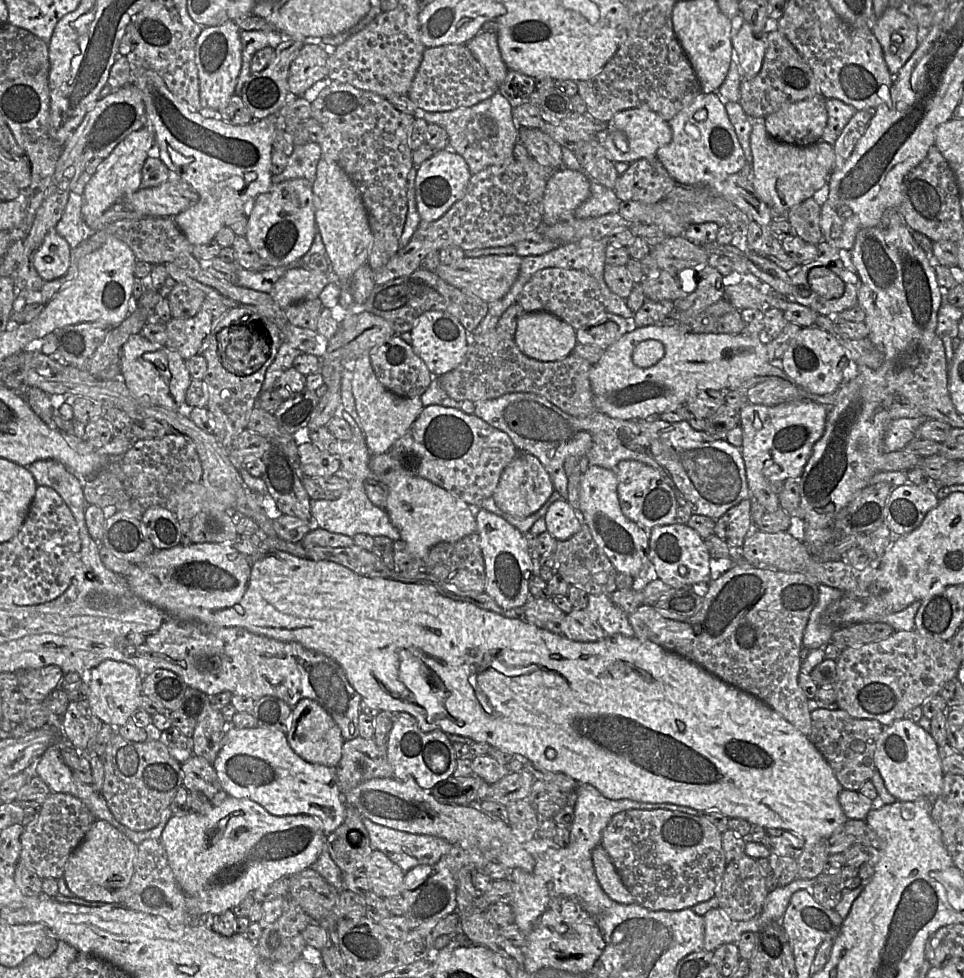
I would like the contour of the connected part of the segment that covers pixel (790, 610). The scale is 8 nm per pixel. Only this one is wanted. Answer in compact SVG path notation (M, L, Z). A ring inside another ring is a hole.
M746 561L739 564L734 564L731 568L724 571L719 577L708 585L707 591L703 597L701 609L693 616L677 621L664 617L654 606L642 604L633 613L628 614L628 620L634 630L635 636L640 639L645 639L653 642L664 649L674 652L682 657L685 657L692 662L703 667L708 672L712 673L722 681L730 684L744 692L755 696L774 711L782 715L790 722L798 731L808 736L811 732L811 711L808 708L808 698L799 685L799 674L801 668L800 651L803 647L802 639L811 611L818 602L818 585L809 581L803 574L789 573L772 568L757 568L748 564Z

